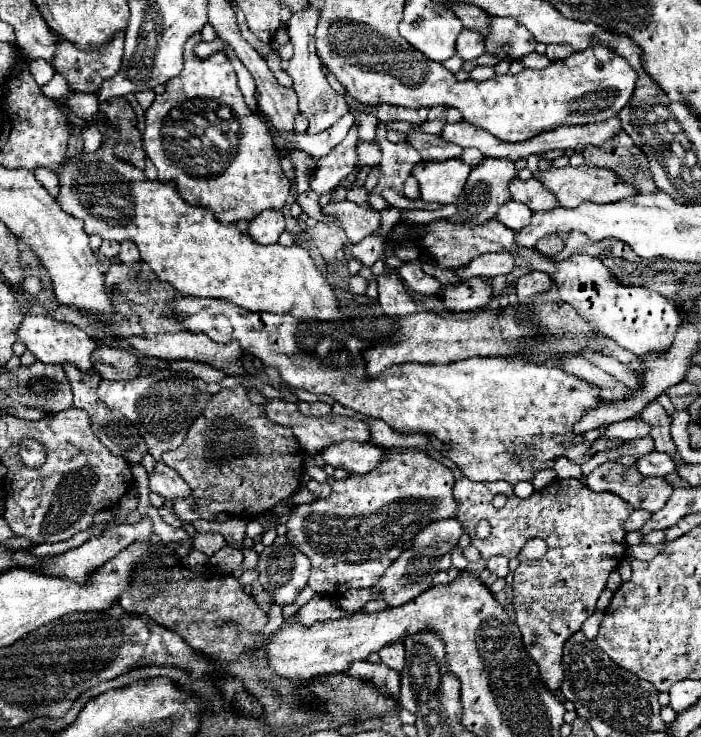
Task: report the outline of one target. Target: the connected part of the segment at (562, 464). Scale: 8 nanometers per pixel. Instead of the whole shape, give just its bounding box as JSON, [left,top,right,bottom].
[554,459,580,479]

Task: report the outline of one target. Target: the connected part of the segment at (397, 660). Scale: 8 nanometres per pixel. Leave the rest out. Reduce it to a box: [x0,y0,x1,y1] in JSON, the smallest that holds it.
[378,641,404,673]

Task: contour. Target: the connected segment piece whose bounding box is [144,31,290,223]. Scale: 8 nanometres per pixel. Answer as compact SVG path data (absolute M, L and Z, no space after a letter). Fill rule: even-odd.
M196 31L186 41L184 69L180 77L172 79L166 85L166 91L158 95L146 111L144 151L158 169L158 181L174 183L176 191L188 205L214 211L216 219L222 223L236 223L240 219L250 221L264 209L282 209L290 197L290 183L280 167L280 155L266 123L254 115L242 99L230 59L224 53L214 53L208 59L196 57L194 47L200 39L200 31Z

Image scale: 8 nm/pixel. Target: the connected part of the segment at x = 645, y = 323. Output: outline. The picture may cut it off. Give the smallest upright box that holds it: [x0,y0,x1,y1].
[516,249,682,355]

